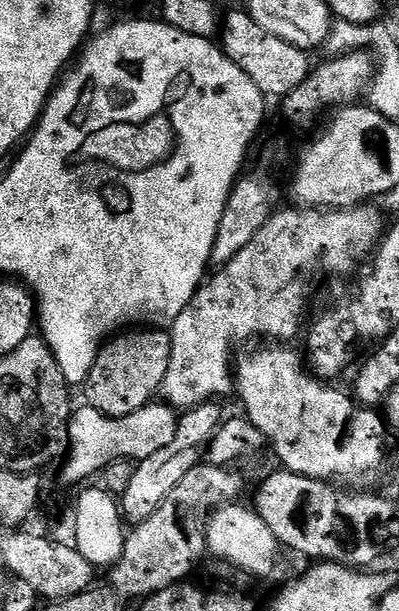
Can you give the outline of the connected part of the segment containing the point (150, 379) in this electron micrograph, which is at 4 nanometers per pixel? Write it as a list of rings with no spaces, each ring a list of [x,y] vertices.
[[[140,327],[135,331],[124,331],[101,345],[98,355],[94,359],[94,367],[90,367],[90,375],[84,380],[82,392],[87,408],[102,411],[107,417],[125,417],[134,415],[142,407],[153,404],[152,397],[161,392],[166,379],[166,371],[170,371],[170,351],[172,350],[171,332],[160,327]]]

